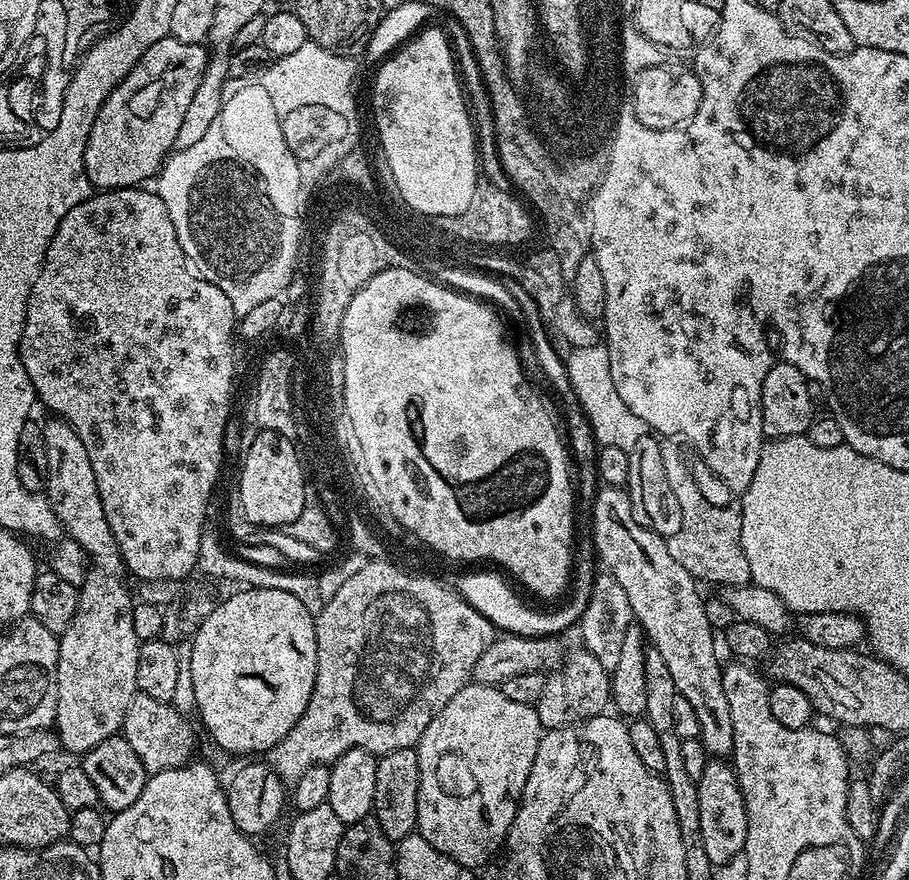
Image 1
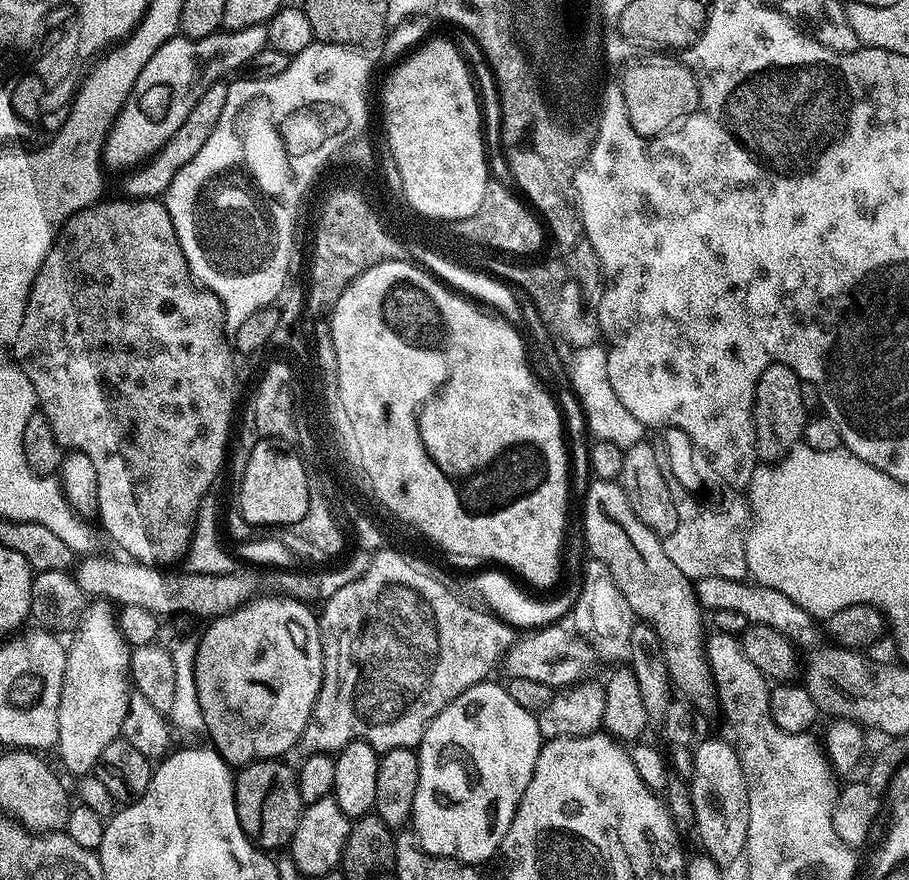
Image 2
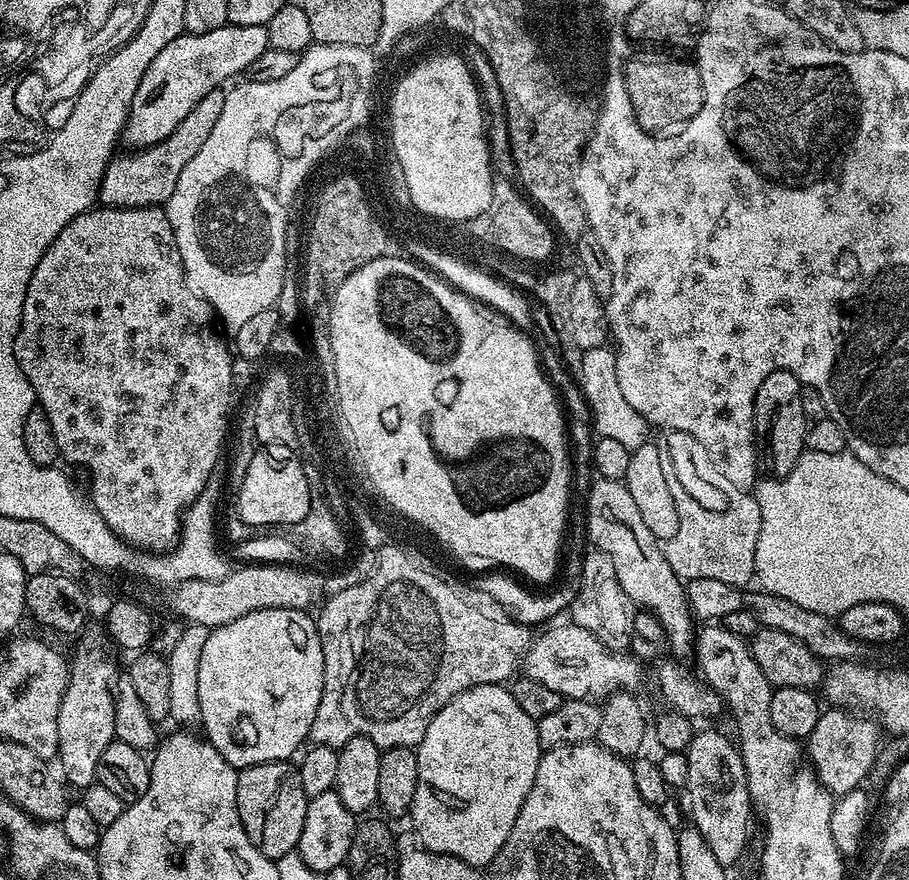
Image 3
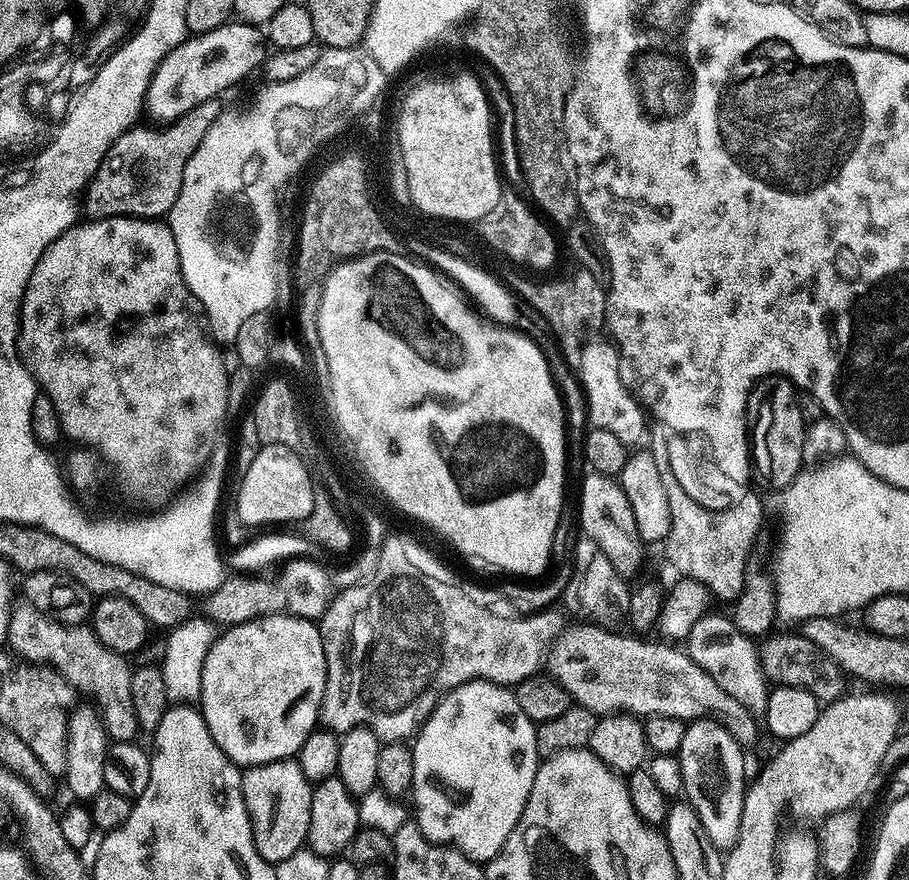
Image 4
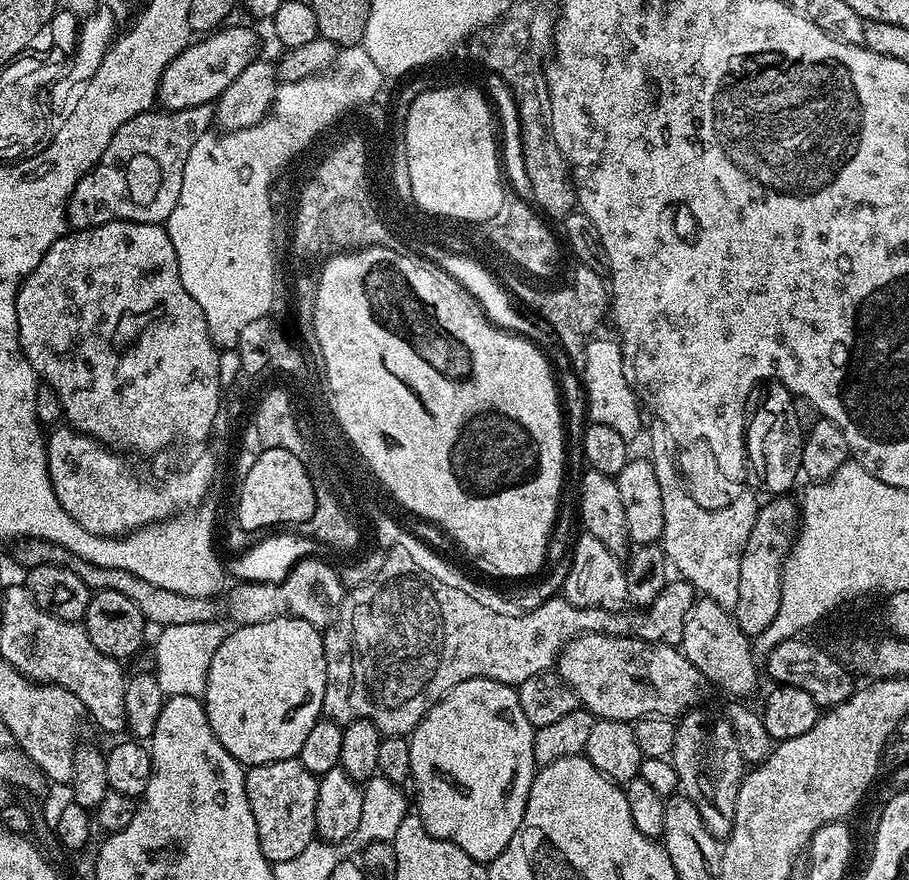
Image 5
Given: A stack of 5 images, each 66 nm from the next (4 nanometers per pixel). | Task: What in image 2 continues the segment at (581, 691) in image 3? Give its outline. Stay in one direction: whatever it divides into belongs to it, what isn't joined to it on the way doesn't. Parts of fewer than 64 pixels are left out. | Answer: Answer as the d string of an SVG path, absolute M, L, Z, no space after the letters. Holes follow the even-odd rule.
M549 626L528 630L521 638L513 639L510 647L502 656L502 669L508 678L531 678L534 682L542 682L553 690L567 688L579 681L588 664L590 652L573 633L564 626Z

